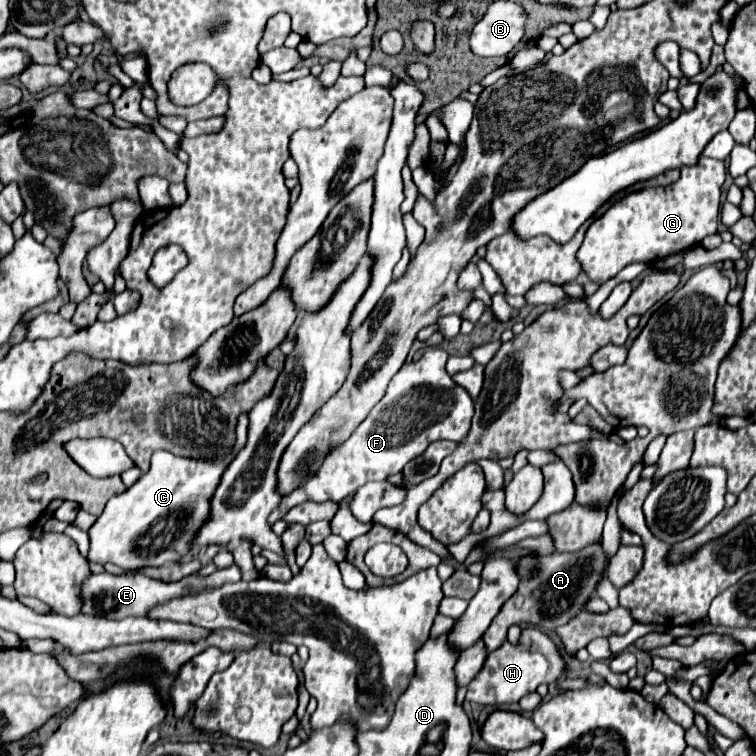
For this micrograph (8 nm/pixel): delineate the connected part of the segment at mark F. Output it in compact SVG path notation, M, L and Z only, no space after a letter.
M430 348L420 360L404 364L392 378L386 396L372 408L364 424L360 424L346 442L332 446L320 468L304 484L282 496L280 506L268 516L268 524L272 526L282 520L290 508L306 500L340 502L366 482L388 480L398 474L408 460L420 456L434 440L464 440L468 424L472 422L474 402L464 388L452 384L452 378L446 372L446 360L448 354L442 348Z

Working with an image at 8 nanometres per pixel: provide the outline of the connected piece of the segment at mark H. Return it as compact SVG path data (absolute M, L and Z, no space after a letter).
M528 628L522 632L518 646L504 642L504 646L488 654L484 668L468 684L466 700L482 706L512 704L512 702L518 702L522 696L534 692L538 684L554 684L562 672L564 672L564 660L558 654L554 642L540 630Z

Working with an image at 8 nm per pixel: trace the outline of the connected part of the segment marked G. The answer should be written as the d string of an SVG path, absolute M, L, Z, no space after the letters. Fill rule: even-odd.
M702 156L698 164L694 164L692 168L682 168L682 176L676 184L672 184L672 188L646 188L640 192L632 192L620 202L616 202L610 210L606 210L604 216L592 222L578 250L578 262L586 272L586 276L596 284L604 284L632 262L656 262L660 258L684 252L700 244L706 236L716 234L720 216L720 186L724 178L726 178L724 162L708 160Z

